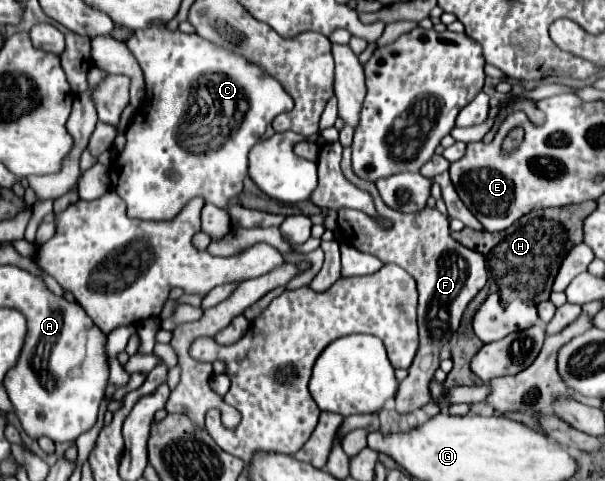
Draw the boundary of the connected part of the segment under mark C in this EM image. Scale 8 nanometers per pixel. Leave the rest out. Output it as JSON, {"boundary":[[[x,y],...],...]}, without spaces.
{"boundary":[[[161,22],[137,30],[127,46],[145,74],[147,98],[133,114],[125,132],[125,148],[111,166],[111,190],[125,200],[127,214],[139,220],[171,220],[193,196],[203,196],[207,202],[227,208],[229,200],[243,190],[249,150],[261,140],[277,114],[293,108],[293,100],[259,66],[249,66],[243,58],[217,50],[197,34],[169,30]]]}

